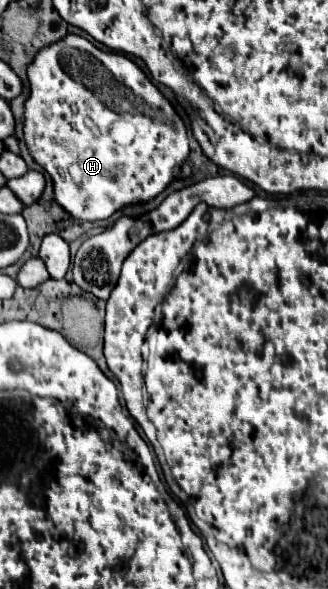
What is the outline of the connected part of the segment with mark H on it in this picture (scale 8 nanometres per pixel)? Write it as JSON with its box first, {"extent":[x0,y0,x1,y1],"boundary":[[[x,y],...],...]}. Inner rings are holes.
{"extent":[23,34,189,222],"boundary":[[[67,34],[65,38],[61,38],[59,42],[55,44],[49,44],[49,46],[43,46],[33,62],[27,66],[27,80],[29,80],[29,98],[25,100],[25,122],[23,122],[23,136],[25,136],[25,144],[27,144],[27,150],[31,154],[31,158],[43,168],[47,170],[47,174],[51,176],[53,180],[53,200],[55,204],[59,204],[65,212],[71,214],[71,218],[75,220],[83,220],[83,222],[95,222],[95,220],[105,220],[109,218],[111,214],[115,214],[117,210],[123,210],[127,206],[133,206],[133,204],[145,204],[149,200],[153,200],[157,194],[161,194],[173,180],[173,170],[175,168],[181,168],[183,162],[189,158],[189,132],[187,132],[187,126],[185,122],[181,122],[179,114],[175,112],[173,104],[161,94],[161,90],[151,84],[151,80],[143,74],[143,70],[131,62],[125,54],[117,54],[117,52],[103,52],[99,50],[93,42],[89,42],[87,38],[83,36],[77,36],[77,34]],[[117,120],[125,120],[125,122],[133,122],[133,126],[139,126],[137,130],[137,136],[131,144],[127,146],[121,146],[113,140],[111,136],[111,126],[117,122]]]}

